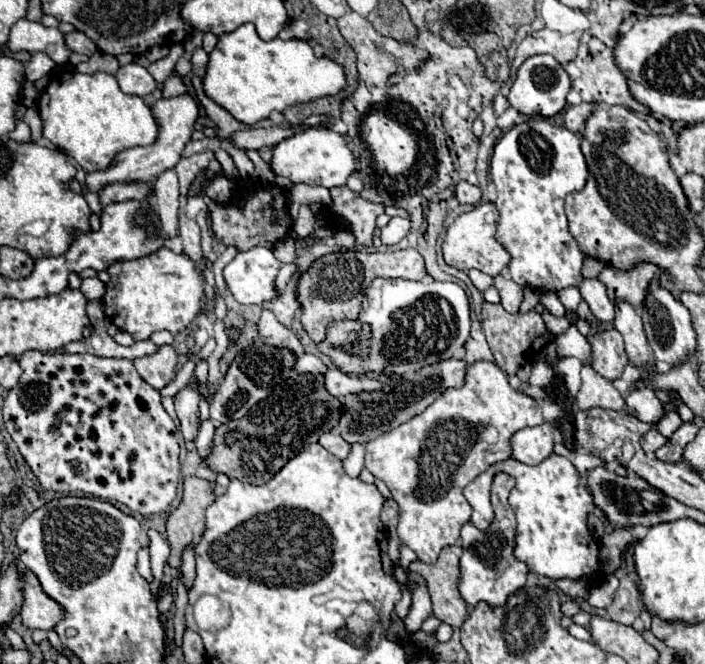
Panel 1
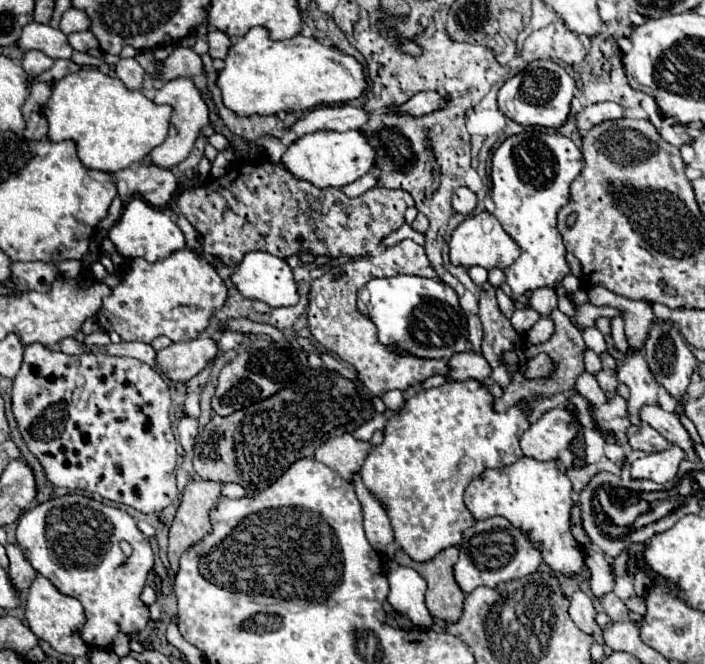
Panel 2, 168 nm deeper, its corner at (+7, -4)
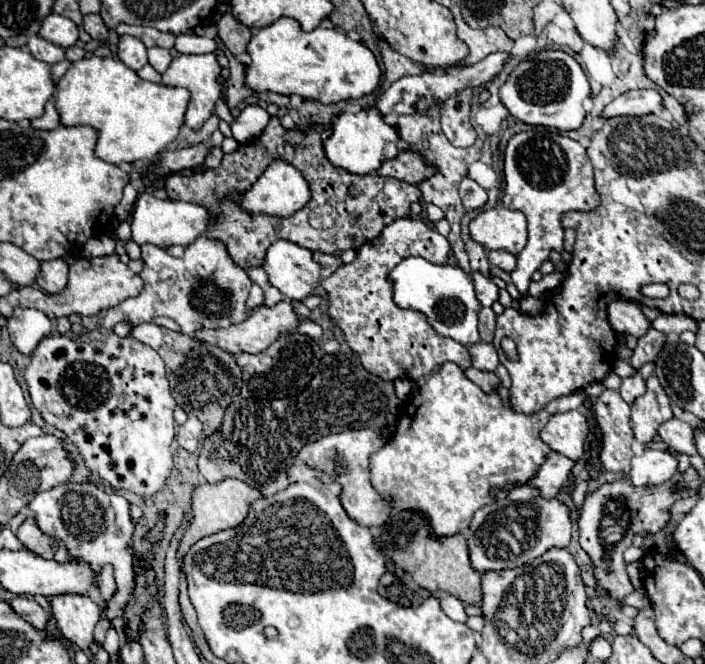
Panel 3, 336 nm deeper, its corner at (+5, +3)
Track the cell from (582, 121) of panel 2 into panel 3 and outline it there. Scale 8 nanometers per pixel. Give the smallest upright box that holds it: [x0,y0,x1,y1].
[603,91,663,117]

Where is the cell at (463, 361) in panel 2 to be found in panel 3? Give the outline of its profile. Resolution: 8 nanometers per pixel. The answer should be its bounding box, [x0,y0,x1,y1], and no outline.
[469,341,499,371]

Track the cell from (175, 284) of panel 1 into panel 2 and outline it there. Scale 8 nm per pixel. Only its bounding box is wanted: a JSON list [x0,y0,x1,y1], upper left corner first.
[97,248,227,344]

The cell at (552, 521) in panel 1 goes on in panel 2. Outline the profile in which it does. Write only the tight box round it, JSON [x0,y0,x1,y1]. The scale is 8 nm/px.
[465,458,585,576]

